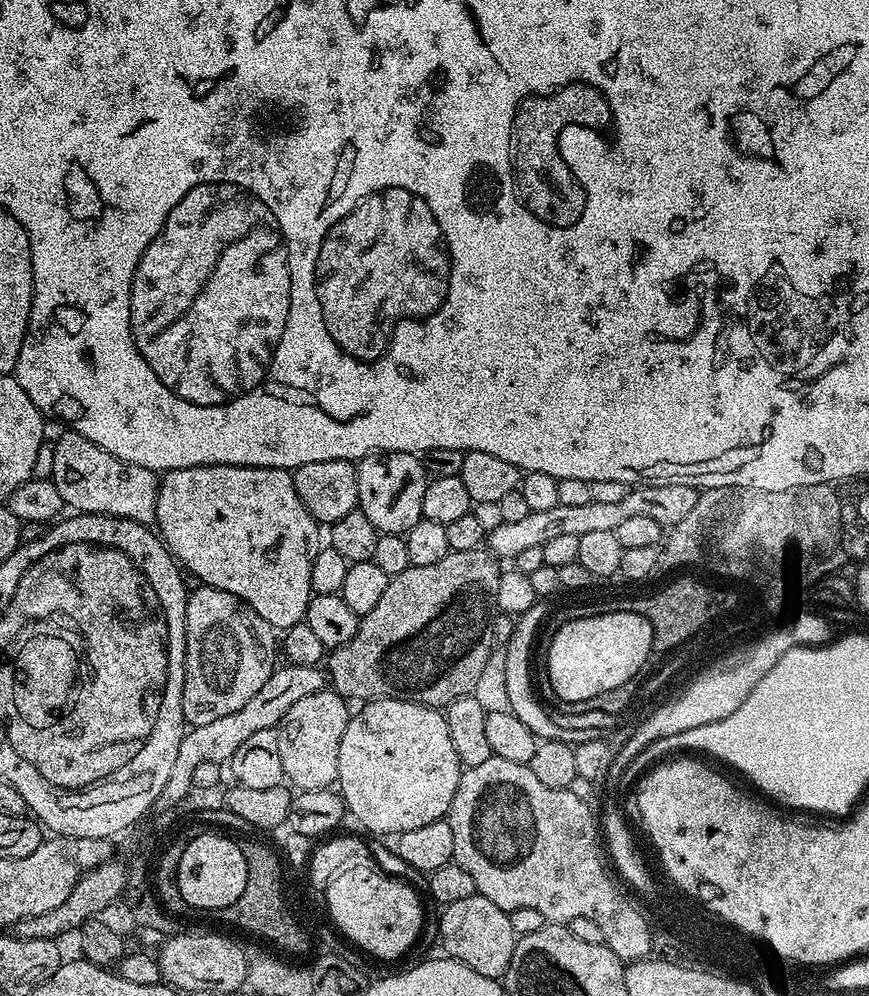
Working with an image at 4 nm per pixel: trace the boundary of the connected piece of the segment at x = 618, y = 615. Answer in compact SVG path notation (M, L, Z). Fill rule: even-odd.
M612 612L575 618L553 634L548 648L548 676L560 702L577 706L600 694L623 689L654 653L655 630L640 613Z

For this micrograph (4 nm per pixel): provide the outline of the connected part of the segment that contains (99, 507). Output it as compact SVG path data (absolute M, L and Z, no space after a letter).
M64 430L57 438L56 449L52 452L50 479L54 486L58 486L58 494L62 494L65 505L77 513L97 512L146 525L155 521L160 489L157 473L151 472L146 466L121 462L114 458L114 454L94 446L94 442L77 432Z

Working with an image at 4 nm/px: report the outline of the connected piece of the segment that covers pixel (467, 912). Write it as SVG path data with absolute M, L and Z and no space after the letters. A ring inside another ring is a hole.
M482 895L461 898L459 902L443 905L440 916L440 944L451 959L470 966L470 970L478 970L478 974L486 974L486 978L500 980L510 966L510 958L514 958L514 946L517 937L510 927L508 913L503 912L490 898Z

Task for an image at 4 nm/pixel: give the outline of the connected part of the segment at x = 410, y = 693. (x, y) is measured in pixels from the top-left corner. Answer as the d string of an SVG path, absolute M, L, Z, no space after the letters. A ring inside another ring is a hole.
M483 547L475 548L474 550L462 550L461 552L448 552L446 558L442 558L439 562L434 562L431 566L412 566L406 570L402 570L402 574L391 577L386 586L386 594L382 594L382 599L378 601L378 606L374 606L374 610L370 610L370 614L360 617L360 625L358 630L354 634L354 638L350 638L350 642L346 642L346 646L341 648L331 649L326 656L326 676L330 681L331 691L337 692L339 696L347 698L349 701L355 702L355 700L360 700L359 702L367 702L369 700L412 700L416 704L424 704L427 708L439 708L444 710L449 704L455 702L456 699L461 699L464 696L470 696L475 693L476 687L478 686L478 677L481 676L482 670L486 666L486 662L494 655L494 641L492 639L492 627L493 627L493 617L494 613L497 611L496 606L496 595L498 594L498 578L500 577L502 568L501 565L498 566L497 557L493 556L491 552L485 550Z

